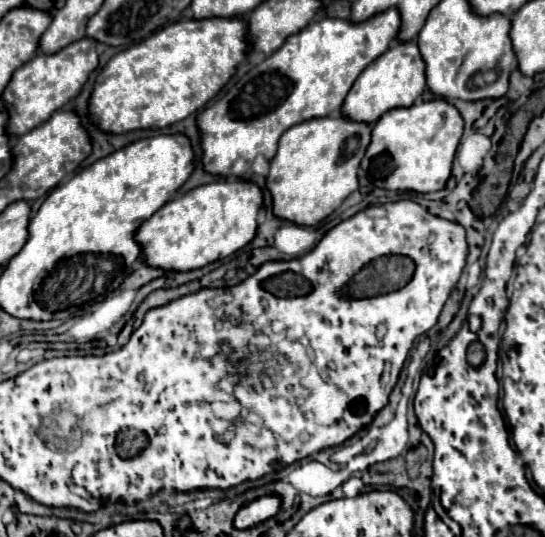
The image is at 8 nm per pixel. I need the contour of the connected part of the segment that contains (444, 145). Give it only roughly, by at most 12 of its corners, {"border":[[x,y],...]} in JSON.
{"border":[[446,99],[390,109],[362,159],[382,189],[440,191],[464,119]]}

